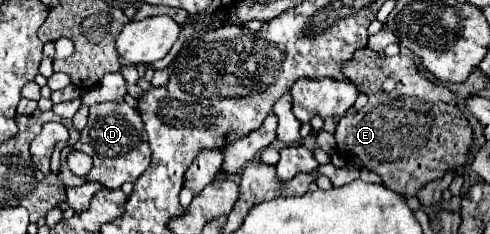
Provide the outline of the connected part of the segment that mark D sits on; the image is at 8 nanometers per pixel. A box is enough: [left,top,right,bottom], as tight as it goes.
[61,102,151,188]

